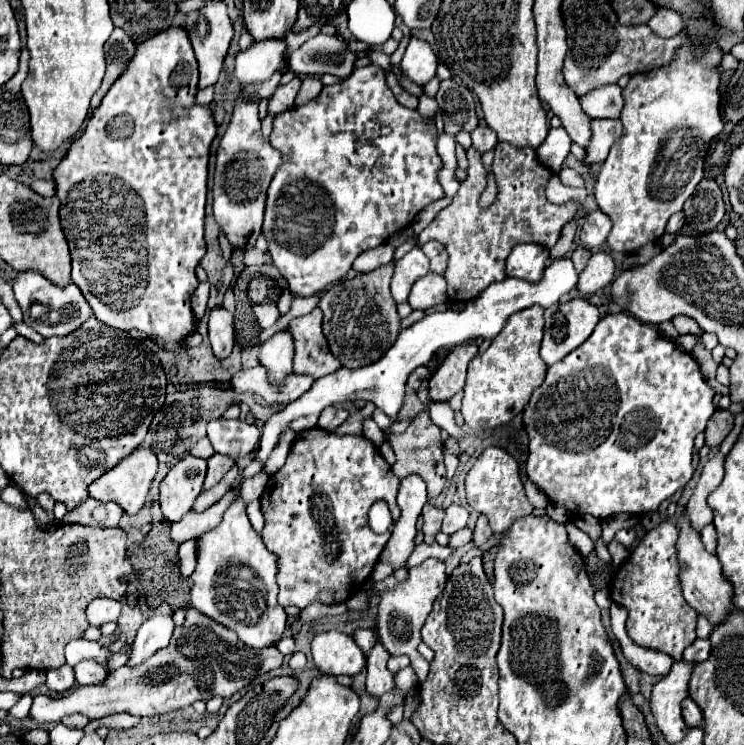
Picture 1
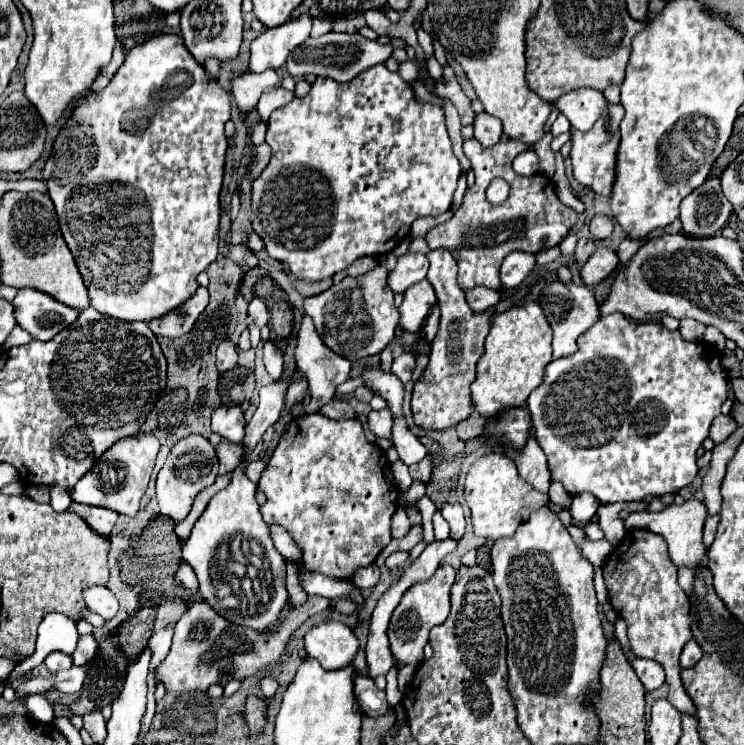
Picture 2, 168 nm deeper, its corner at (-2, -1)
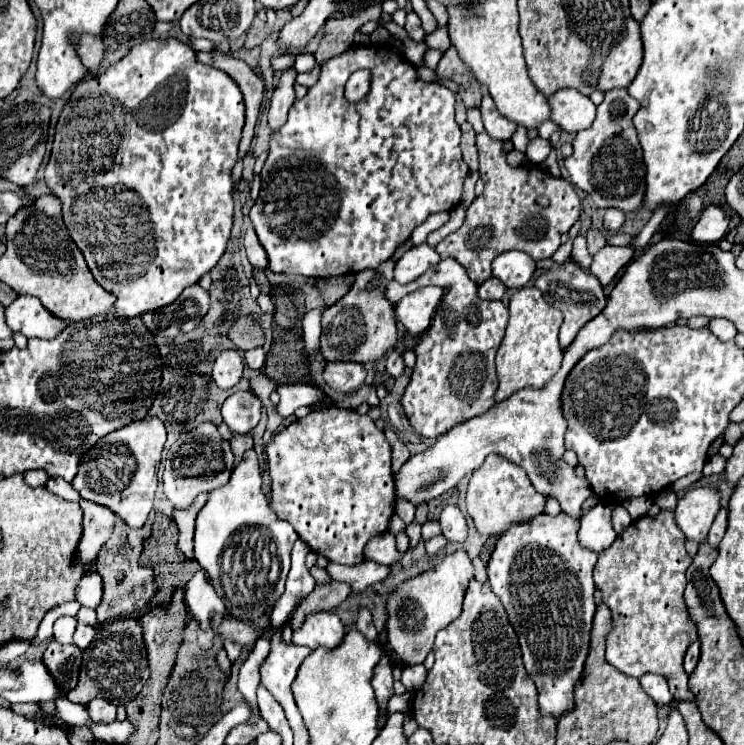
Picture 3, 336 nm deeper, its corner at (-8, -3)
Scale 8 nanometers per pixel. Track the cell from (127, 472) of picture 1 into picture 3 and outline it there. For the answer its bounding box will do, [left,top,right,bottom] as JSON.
[73,418,167,526]

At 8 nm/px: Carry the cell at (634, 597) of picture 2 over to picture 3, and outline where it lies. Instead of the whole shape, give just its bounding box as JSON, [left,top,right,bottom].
[595,510,699,700]

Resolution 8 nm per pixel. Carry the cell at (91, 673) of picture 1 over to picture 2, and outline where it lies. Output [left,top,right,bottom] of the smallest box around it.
[71,636,97,666]

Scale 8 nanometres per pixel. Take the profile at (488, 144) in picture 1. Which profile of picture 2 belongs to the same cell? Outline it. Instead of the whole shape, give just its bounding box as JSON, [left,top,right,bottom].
[473,114,501,146]

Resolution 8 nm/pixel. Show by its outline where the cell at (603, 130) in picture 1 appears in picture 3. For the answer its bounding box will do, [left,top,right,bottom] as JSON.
[565,88,645,212]

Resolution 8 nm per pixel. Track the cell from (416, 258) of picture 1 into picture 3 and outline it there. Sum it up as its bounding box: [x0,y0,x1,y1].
[395,242,439,284]

